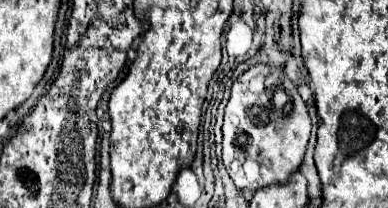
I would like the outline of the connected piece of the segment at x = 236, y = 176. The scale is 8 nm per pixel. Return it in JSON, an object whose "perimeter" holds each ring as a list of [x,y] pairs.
{"perimeter":[[[255,65],[231,87],[223,123],[223,163],[241,191],[285,185],[299,171],[311,135],[311,119],[303,99],[283,69]]]}

